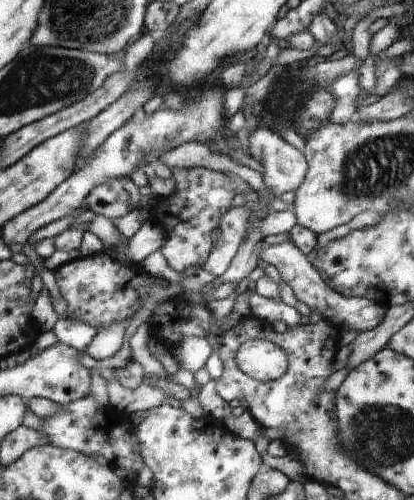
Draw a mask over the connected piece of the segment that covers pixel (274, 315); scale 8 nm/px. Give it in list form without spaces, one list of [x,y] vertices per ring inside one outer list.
[[[251,291],[248,298],[251,315],[259,317],[267,321],[285,321],[289,329],[301,327],[301,315],[294,308],[286,305],[282,300],[273,301],[273,299],[265,299],[257,292]]]

